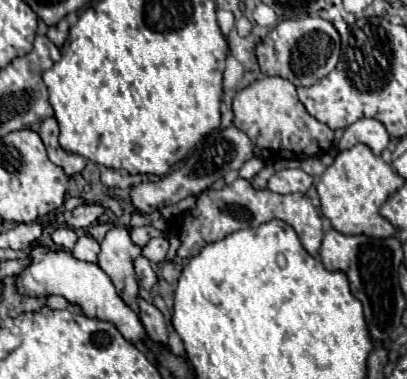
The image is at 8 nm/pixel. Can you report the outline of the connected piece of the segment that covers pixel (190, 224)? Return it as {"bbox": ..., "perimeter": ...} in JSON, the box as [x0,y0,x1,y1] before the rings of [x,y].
{"bbox":[178,179,324,257],"perimeter":[[[236,179],[230,185],[224,185],[220,191],[204,191],[198,197],[196,209],[188,215],[184,215],[178,237],[182,241],[182,247],[178,249],[178,257],[194,257],[206,247],[206,243],[214,243],[218,239],[224,239],[226,235],[240,231],[244,227],[258,227],[262,223],[268,223],[270,219],[280,219],[288,223],[300,237],[304,249],[312,255],[318,257],[324,229],[322,229],[322,219],[318,209],[304,197],[304,193],[290,193],[290,195],[278,195],[268,189],[254,189],[250,181],[246,179]]]}

